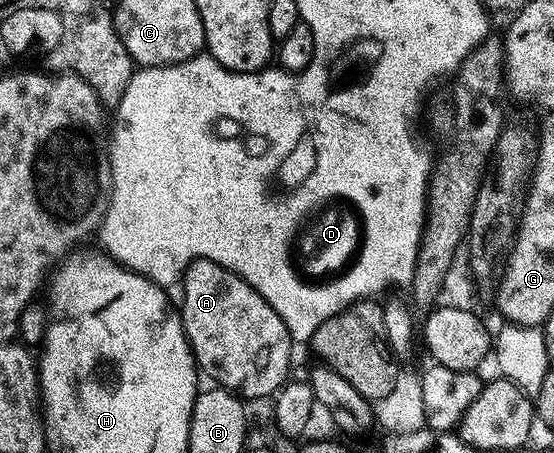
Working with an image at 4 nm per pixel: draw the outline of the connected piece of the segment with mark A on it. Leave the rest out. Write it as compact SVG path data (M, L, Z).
M198 258L180 279L182 286L182 327L194 351L194 361L201 373L215 378L219 387L237 392L243 399L269 398L282 390L290 370L290 329L280 316L238 274L207 258Z

